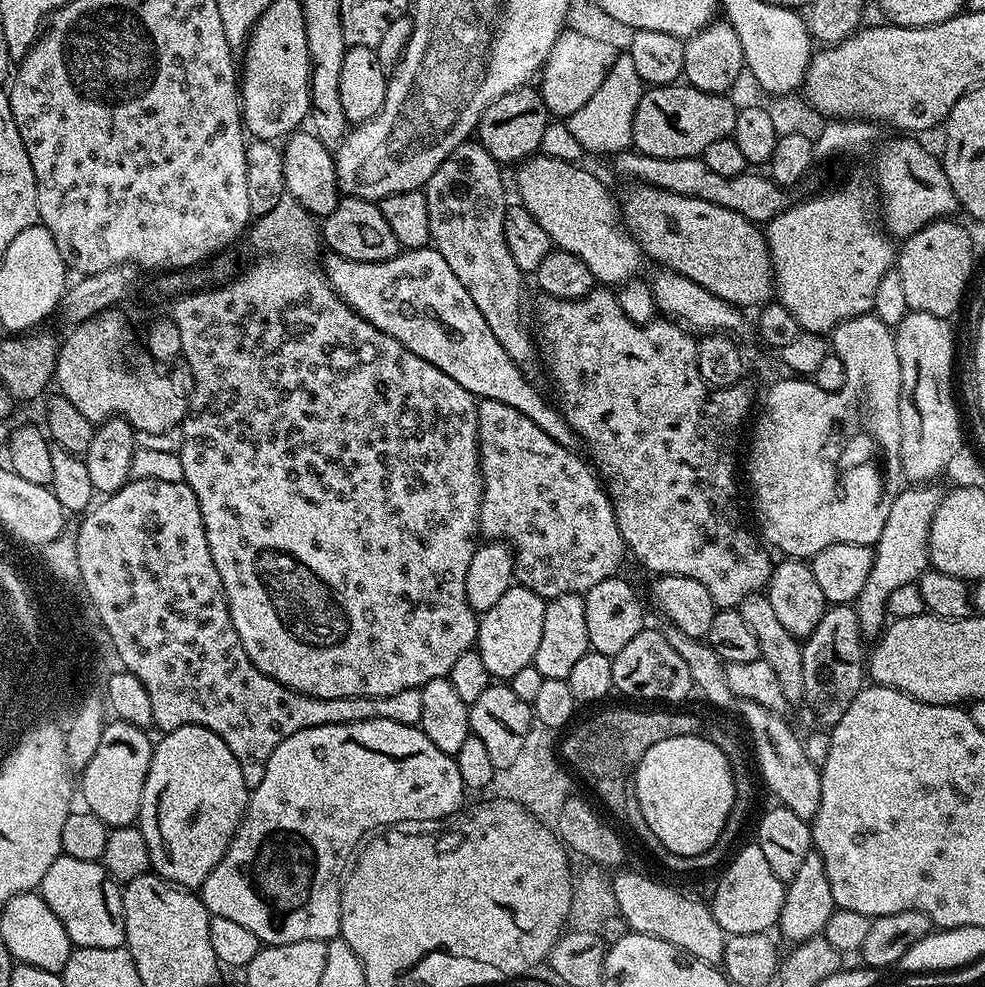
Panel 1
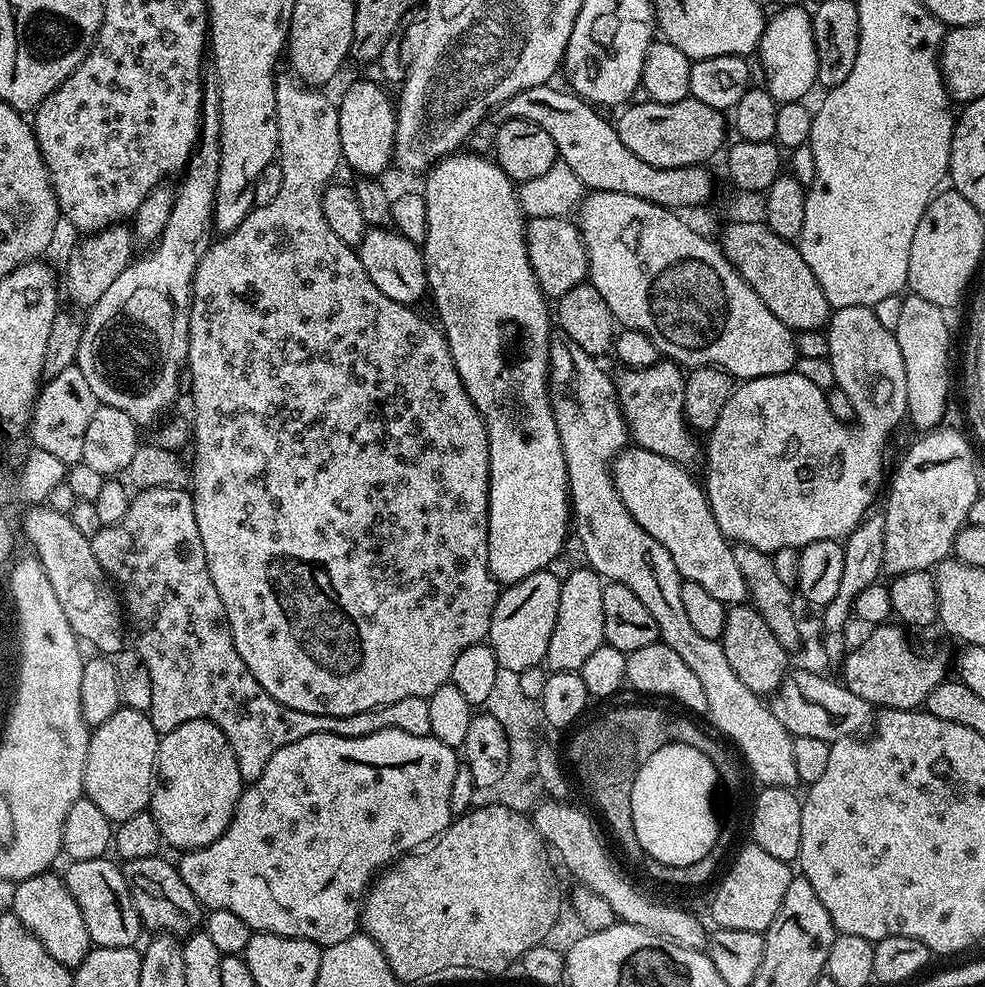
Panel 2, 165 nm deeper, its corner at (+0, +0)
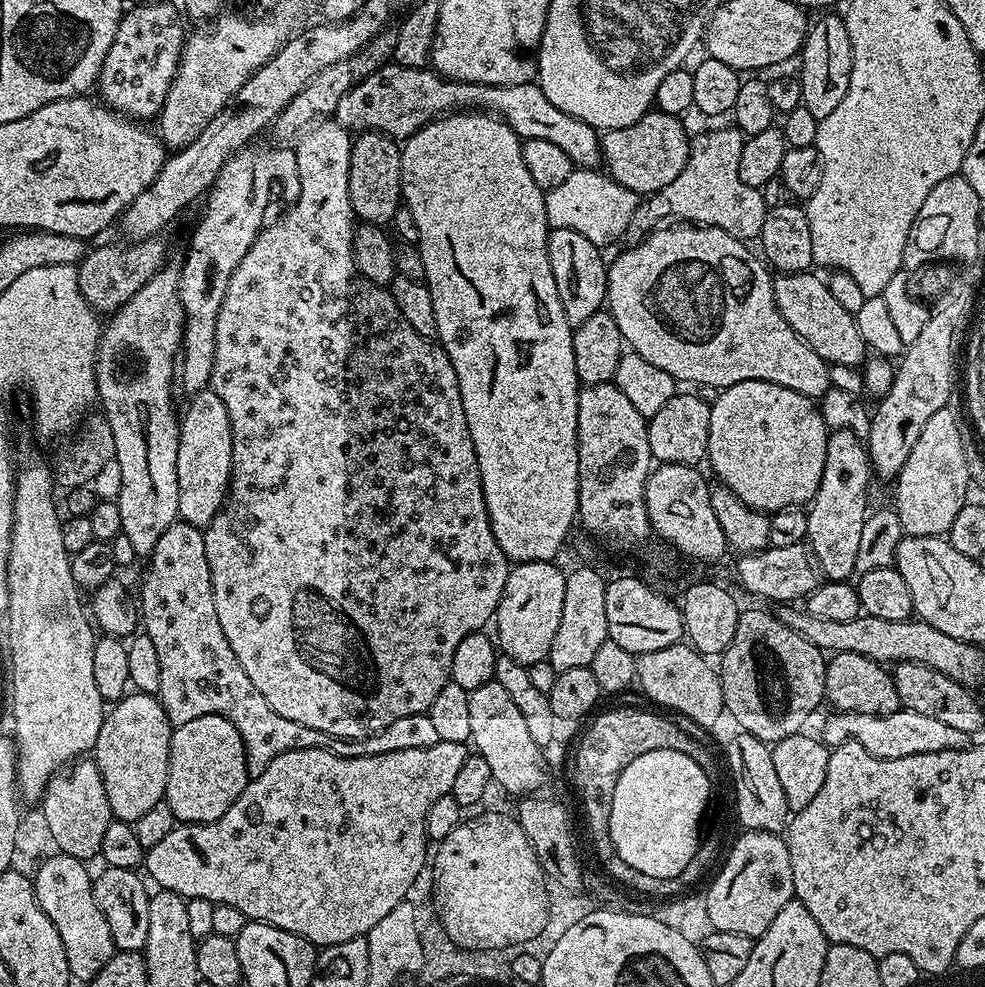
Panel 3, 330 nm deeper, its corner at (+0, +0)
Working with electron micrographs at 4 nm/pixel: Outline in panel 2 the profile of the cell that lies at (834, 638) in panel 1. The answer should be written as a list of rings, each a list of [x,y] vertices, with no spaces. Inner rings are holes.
[[[869,514],[864,521],[844,537],[844,562],[842,564],[842,582],[838,586],[838,594],[829,604],[823,605],[824,628],[828,633],[824,636],[824,648],[832,660],[839,661],[845,655],[844,636],[840,631],[853,619],[852,603],[866,586],[877,583],[884,572],[884,555],[886,554],[886,534],[884,533],[884,517],[880,514]]]

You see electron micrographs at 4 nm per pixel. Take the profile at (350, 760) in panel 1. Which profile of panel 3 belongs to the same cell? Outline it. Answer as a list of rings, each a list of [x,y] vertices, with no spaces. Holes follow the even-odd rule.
[[[445,740],[434,746],[426,746],[418,750],[394,750],[390,754],[374,754],[373,756],[339,756],[330,751],[325,746],[322,748],[299,748],[298,750],[290,750],[286,754],[278,754],[270,762],[270,766],[266,766],[266,770],[262,770],[262,774],[251,777],[248,784],[242,790],[240,797],[234,802],[234,806],[230,806],[230,810],[226,810],[226,814],[222,814],[222,818],[218,818],[212,824],[186,824],[183,822],[177,823],[174,830],[170,830],[170,834],[166,834],[166,838],[162,838],[162,842],[158,842],[158,846],[147,849],[144,853],[144,862],[142,865],[143,871],[148,871],[147,879],[153,880],[156,883],[157,889],[165,892],[173,892],[184,897],[189,901],[192,899],[208,899],[214,905],[225,904],[226,906],[235,906],[237,910],[242,910],[242,914],[246,914],[249,921],[260,920],[263,924],[270,926],[278,926],[282,930],[290,930],[294,934],[298,934],[304,940],[309,940],[313,946],[327,946],[329,944],[337,944],[338,942],[346,942],[350,938],[358,938],[359,936],[367,937],[368,932],[374,926],[378,926],[378,922],[382,922],[382,918],[386,918],[386,914],[390,914],[390,910],[394,910],[394,906],[405,903],[405,896],[410,890],[411,883],[417,877],[418,872],[426,864],[426,857],[430,852],[430,841],[428,839],[428,831],[426,830],[426,818],[430,806],[434,806],[434,802],[438,802],[438,798],[449,795],[454,786],[454,778],[458,775],[459,768],[462,767],[462,762],[470,755],[469,749],[465,745],[458,742],[446,742]]]

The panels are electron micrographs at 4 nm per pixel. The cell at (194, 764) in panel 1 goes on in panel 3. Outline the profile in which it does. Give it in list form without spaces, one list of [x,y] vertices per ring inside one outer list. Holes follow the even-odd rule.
[[[194,716],[190,722],[173,728],[164,800],[170,810],[174,810],[177,821],[214,823],[230,810],[230,806],[234,806],[249,779],[242,734],[238,734],[226,718]]]

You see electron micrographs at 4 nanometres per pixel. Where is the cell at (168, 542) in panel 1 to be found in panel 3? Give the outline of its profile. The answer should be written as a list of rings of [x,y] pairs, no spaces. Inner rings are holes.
[[[177,522],[171,524],[164,534],[158,538],[151,556],[147,557],[148,569],[140,580],[140,612],[143,635],[154,642],[158,654],[159,681],[158,699],[162,710],[166,710],[166,718],[173,728],[190,722],[194,716],[221,716],[226,718],[242,734],[244,753],[248,763],[249,777],[262,774],[266,766],[278,754],[286,754],[299,748],[322,748],[325,745],[339,756],[373,756],[374,754],[390,754],[394,750],[418,750],[426,746],[440,743],[438,733],[431,724],[427,712],[406,714],[402,718],[390,722],[377,733],[370,734],[361,740],[343,740],[322,734],[322,730],[310,730],[310,726],[302,726],[298,722],[290,722],[290,718],[282,718],[282,714],[274,714],[270,710],[270,702],[254,690],[254,682],[246,678],[246,670],[242,670],[242,662],[234,658],[234,650],[230,650],[230,642],[226,642],[226,634],[222,634],[222,622],[218,622],[218,610],[214,610],[214,590],[210,582],[210,566],[206,562],[206,546],[204,533],[192,524]]]

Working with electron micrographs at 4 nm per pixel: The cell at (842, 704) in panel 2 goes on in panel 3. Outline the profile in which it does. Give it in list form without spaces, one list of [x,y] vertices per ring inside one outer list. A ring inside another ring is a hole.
[[[901,710],[885,716],[870,716],[861,712],[837,711],[824,724],[822,739],[829,749],[838,747],[848,740],[857,740],[866,746],[868,753],[874,758],[889,760],[890,758],[906,758],[910,754],[926,754],[938,750],[958,750],[969,747],[969,733],[954,730],[943,722],[937,722],[926,714],[918,714]]]

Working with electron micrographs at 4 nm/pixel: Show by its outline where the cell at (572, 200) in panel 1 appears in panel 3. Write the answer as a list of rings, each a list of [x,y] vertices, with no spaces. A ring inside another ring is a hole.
[[[687,221],[663,225],[657,230],[649,231],[645,236],[648,236],[645,240],[638,241],[633,248],[626,249],[616,261],[611,261],[608,264],[606,308],[607,311],[611,312],[614,322],[618,322],[618,330],[622,330],[625,345],[631,351],[636,352],[642,358],[646,358],[646,362],[650,362],[653,366],[658,366],[658,370],[666,370],[666,374],[673,376],[677,382],[684,383],[685,380],[688,383],[685,385],[688,386],[709,384],[710,387],[716,388],[715,390],[723,390],[743,380],[765,380],[766,382],[774,382],[778,386],[786,386],[798,394],[813,398],[819,398],[828,391],[830,387],[828,365],[822,358],[818,358],[818,354],[814,354],[814,350],[806,341],[798,338],[798,334],[794,334],[794,330],[786,322],[786,318],[782,318],[774,298],[773,273],[769,271],[765,261],[755,251],[752,253],[748,249],[751,247],[745,241],[726,234],[726,230],[706,228],[703,225],[690,224]]]

